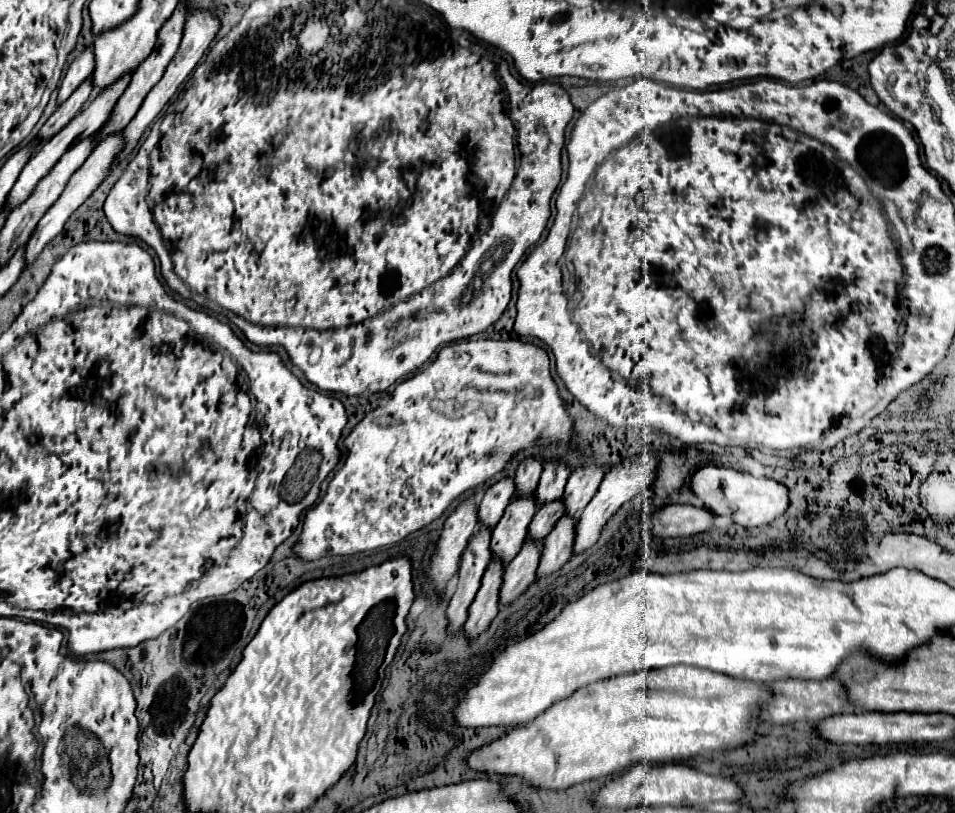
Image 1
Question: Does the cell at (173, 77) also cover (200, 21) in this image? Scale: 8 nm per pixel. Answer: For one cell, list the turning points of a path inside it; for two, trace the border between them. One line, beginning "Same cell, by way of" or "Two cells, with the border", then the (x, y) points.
Same cell, by way of (191, 60)

